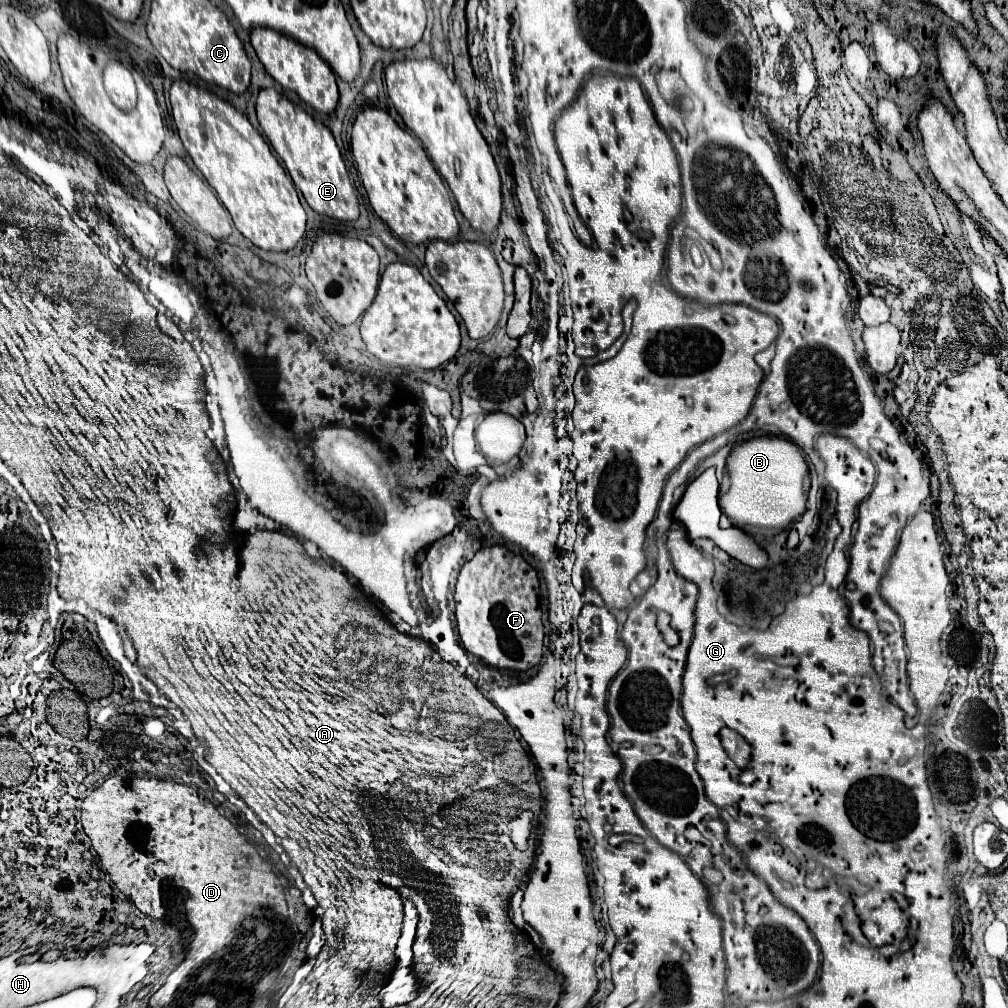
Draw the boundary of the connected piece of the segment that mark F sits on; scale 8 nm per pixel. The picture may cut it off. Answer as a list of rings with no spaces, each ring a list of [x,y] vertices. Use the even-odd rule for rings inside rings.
[[[505,546],[481,548],[469,562],[463,564],[455,588],[455,616],[461,642],[467,652],[479,656],[493,668],[529,670],[542,659],[543,624],[539,605],[539,578],[521,556],[509,552]]]

